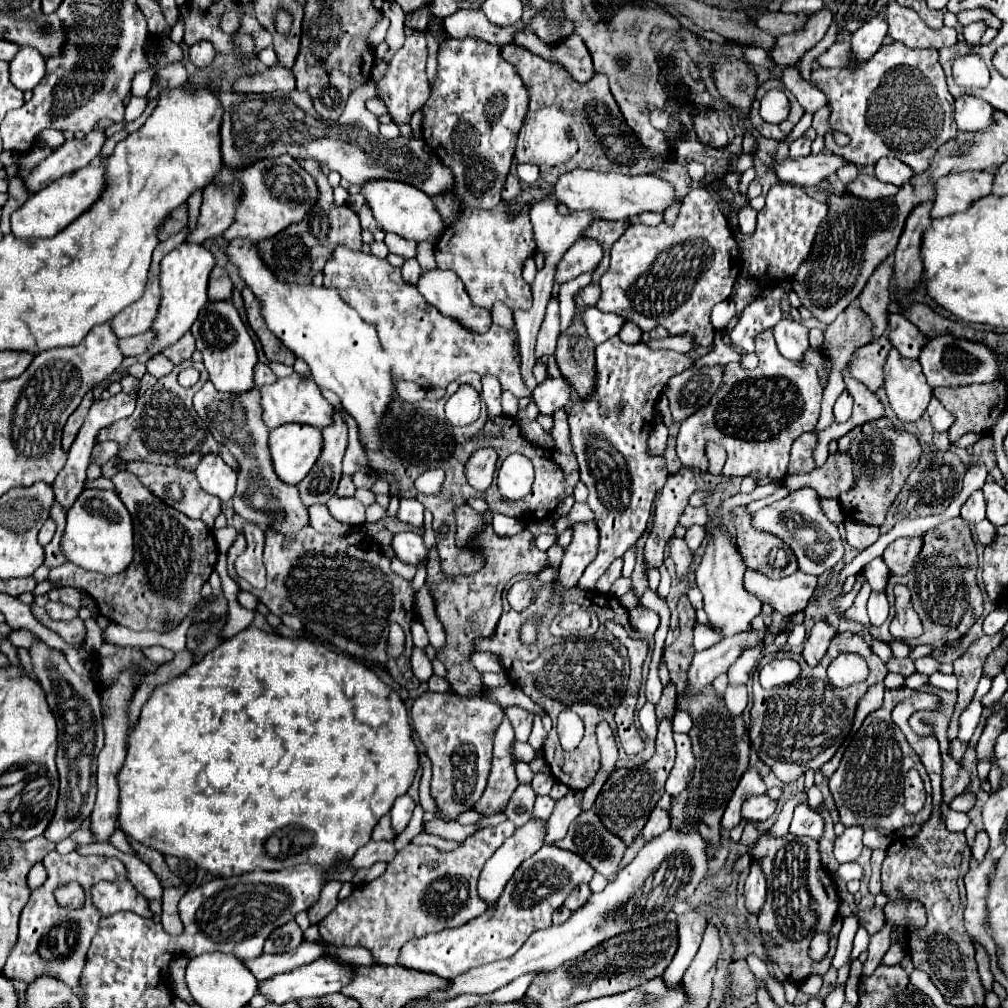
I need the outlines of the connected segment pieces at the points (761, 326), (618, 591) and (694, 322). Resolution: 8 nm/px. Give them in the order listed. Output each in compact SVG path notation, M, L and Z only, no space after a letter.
M770 287L742 311L738 325L730 333L730 339L740 345L742 353L752 353L756 335L774 327L780 321L780 301L786 293L788 289L784 287Z
M620 577L618 578L610 588L610 595L614 595L616 598L620 598L622 595L633 589L630 578Z
M694 187L684 197L684 205L672 227L668 227L666 223L660 223L658 227L630 225L614 243L610 251L610 269L600 279L602 295L596 305L600 311L610 311L634 321L644 331L650 331L656 325L664 325L670 335L688 333L698 347L708 347L714 339L714 327L710 323L712 307L732 295L740 270L740 253L728 219L716 207L714 199L704 187Z

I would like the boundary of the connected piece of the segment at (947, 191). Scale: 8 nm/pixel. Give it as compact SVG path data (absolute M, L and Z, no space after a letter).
M968 171L946 175L936 181L936 199L932 207L932 219L948 217L960 211L968 211L974 201L992 193L994 173Z

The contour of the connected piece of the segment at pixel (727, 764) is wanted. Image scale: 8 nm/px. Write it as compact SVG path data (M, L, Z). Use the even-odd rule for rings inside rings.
M712 687L700 691L694 697L696 699L686 701L684 709L694 719L694 727L690 729L688 735L692 739L692 749L696 755L696 771L688 789L684 789L678 797L674 797L670 819L672 819L672 827L688 825L690 829L696 829L706 841L718 845L722 813L740 777L748 769L750 741L748 741L748 733L746 733L742 717L732 717L726 705L720 699L716 699L716 693L712 691Z

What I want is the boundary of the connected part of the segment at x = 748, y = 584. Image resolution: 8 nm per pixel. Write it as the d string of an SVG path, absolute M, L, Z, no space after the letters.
M748 569L744 575L744 587L784 617L794 617L812 597L816 589L816 577L798 569L794 575L774 581L766 575L758 575L758 571Z

